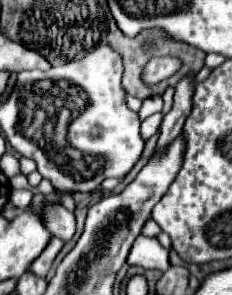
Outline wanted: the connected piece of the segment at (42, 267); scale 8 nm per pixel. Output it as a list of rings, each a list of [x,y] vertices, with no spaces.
[[[54,237],[54,239],[50,241],[50,245],[42,251],[42,255],[28,267],[28,271],[34,271],[34,275],[46,277],[48,271],[50,271],[50,267],[52,267],[52,263],[54,263],[54,259],[56,259],[56,255],[58,255],[58,251],[62,249],[62,245],[64,245],[64,243],[62,243],[58,237]]]

